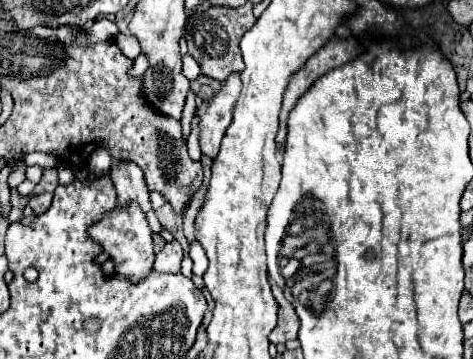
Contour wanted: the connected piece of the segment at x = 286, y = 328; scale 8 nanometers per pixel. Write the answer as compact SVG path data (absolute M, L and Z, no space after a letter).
M270 279L270 283L272 283L272 293L274 293L280 309L278 309L278 323L276 323L274 331L268 335L268 339L270 339L270 343L286 343L290 339L296 339L296 333L300 329L300 321L298 321L292 305L284 299L282 289L272 279Z

